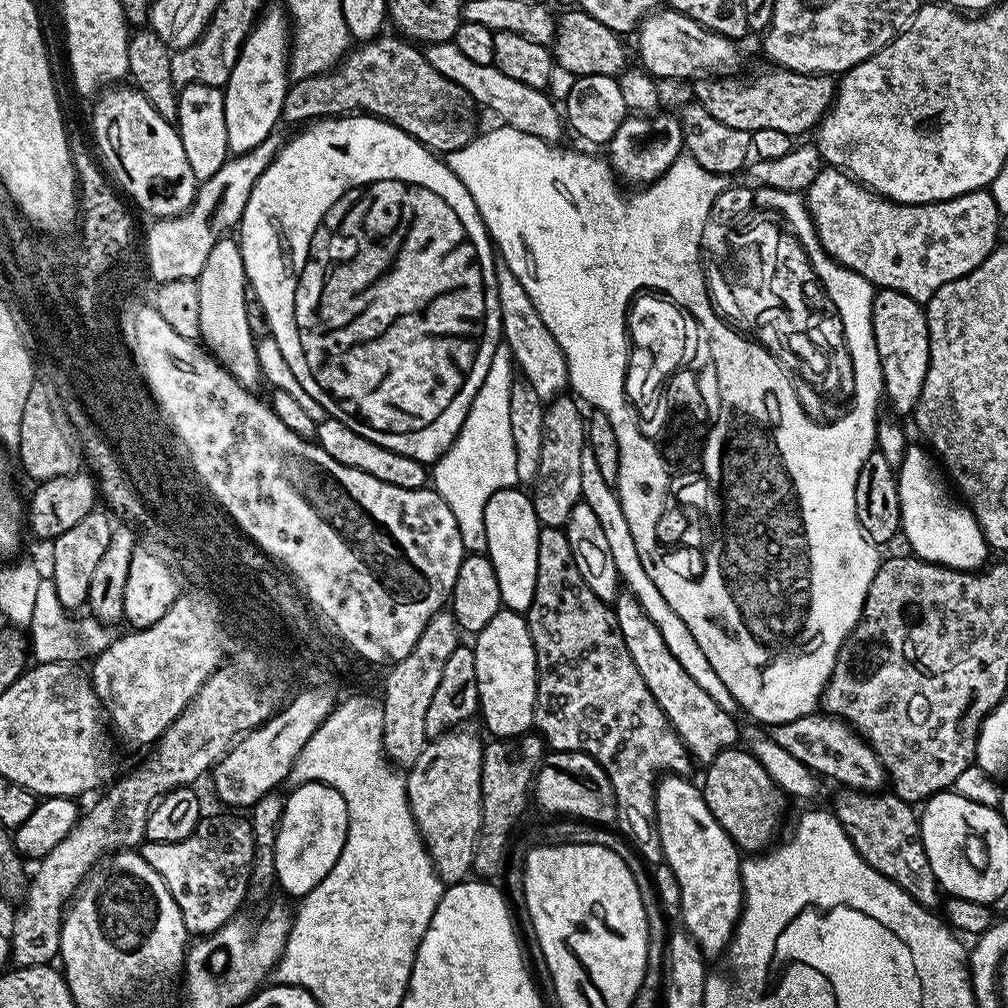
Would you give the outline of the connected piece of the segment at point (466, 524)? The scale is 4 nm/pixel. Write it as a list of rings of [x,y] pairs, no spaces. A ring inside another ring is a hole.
[[[502,342],[495,348],[490,369],[462,422],[456,441],[430,468],[431,487],[444,499],[446,506],[450,506],[454,522],[458,522],[458,534],[462,534],[462,546],[468,554],[487,553],[484,525],[486,502],[495,492],[517,487],[518,484],[514,437],[510,429],[510,390],[513,379],[512,351]]]

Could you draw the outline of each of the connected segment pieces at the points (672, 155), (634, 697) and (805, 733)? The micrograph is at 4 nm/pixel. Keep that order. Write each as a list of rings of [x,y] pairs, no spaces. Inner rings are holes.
[[[661,111],[659,114],[628,114],[625,115],[622,126],[610,138],[606,145],[606,159],[612,166],[612,171],[625,185],[647,186],[652,184],[684,152],[684,139],[679,115]]]
[[[541,527],[538,534],[538,582],[534,586],[534,602],[528,607],[526,613],[530,638],[534,642],[536,651],[536,719],[534,728],[542,737],[545,745],[554,752],[584,752],[593,756],[603,766],[604,773],[610,778],[610,786],[614,790],[616,799],[616,819],[618,831],[634,845],[637,852],[645,861],[656,862],[661,859],[660,835],[656,829],[656,786],[661,774],[688,774],[694,767],[694,761],[688,754],[688,748],[681,742],[680,736],[672,729],[671,722],[666,718],[662,706],[650,694],[646,682],[642,682],[642,674],[638,674],[638,666],[634,666],[634,658],[630,658],[630,650],[626,650],[626,642],[618,630],[615,611],[610,607],[609,601],[600,600],[590,586],[578,574],[578,566],[574,566],[574,554],[570,554],[570,542],[566,538],[563,528]]]
[[[827,714],[799,716],[785,724],[773,724],[770,735],[782,750],[790,750],[798,762],[816,773],[817,777],[829,776],[838,780],[847,789],[857,792],[879,793],[885,787],[886,773],[878,754],[844,720]]]

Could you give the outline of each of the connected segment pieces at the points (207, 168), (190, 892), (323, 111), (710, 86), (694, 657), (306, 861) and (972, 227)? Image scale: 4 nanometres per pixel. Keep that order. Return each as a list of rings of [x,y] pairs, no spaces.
[[[205,84],[183,85],[176,97],[174,123],[182,138],[182,147],[186,150],[186,158],[190,161],[190,170],[194,170],[196,181],[203,182],[206,178],[214,178],[214,174],[218,174],[218,170],[222,170],[222,166],[230,158],[228,143],[226,142],[226,106],[224,105],[223,91]]]
[[[208,816],[198,822],[196,831],[182,842],[147,841],[142,855],[148,865],[166,882],[174,902],[182,910],[193,937],[211,936],[237,915],[240,903],[250,892],[252,859],[255,857],[251,822],[240,816]]]
[[[396,34],[388,35],[357,43],[327,72],[289,83],[282,102],[283,119],[296,124],[299,120],[335,118],[359,110],[390,121],[437,154],[465,148],[477,135],[476,101],[458,82],[450,82],[450,78],[434,70],[427,55],[415,43]]]
[[[779,66],[764,72],[753,80],[737,78],[700,78],[695,81],[695,99],[718,122],[734,126],[734,130],[746,130],[753,133],[758,130],[782,130],[782,134],[800,138],[803,132],[811,133],[823,120],[836,98],[837,85],[828,74],[809,74],[791,72]]]
[[[587,450],[582,454],[582,503],[590,506],[590,510],[594,510],[598,522],[602,525],[602,531],[606,534],[606,543],[610,546],[610,555],[614,557],[614,566],[618,570],[623,587],[634,594],[642,610],[646,610],[646,618],[650,618],[650,622],[658,626],[658,634],[662,634],[670,654],[678,658],[682,670],[686,670],[686,674],[690,674],[690,678],[694,678],[694,682],[698,682],[698,686],[702,686],[702,690],[706,690],[706,694],[710,694],[710,698],[714,698],[714,702],[718,702],[722,710],[735,713],[738,705],[734,694],[726,690],[726,682],[718,678],[714,666],[710,666],[710,658],[702,654],[702,646],[698,646],[698,638],[690,634],[690,626],[686,626],[686,622],[682,622],[682,618],[674,614],[670,602],[662,598],[662,590],[658,590],[658,586],[654,586],[654,581],[650,579],[650,574],[646,574],[646,566],[642,566],[642,558],[638,558],[638,546],[634,543],[634,534],[630,534],[630,522],[626,522],[626,514],[622,514],[620,497],[615,487],[608,484],[606,478],[602,478],[602,473],[598,471],[598,462],[594,462],[594,454]]]
[[[301,782],[291,789],[292,793],[287,793],[284,802],[284,813],[281,816],[280,825],[277,828],[277,840],[274,842],[274,866],[276,867],[275,883],[281,888],[284,887],[290,895],[295,898],[303,898],[307,892],[314,890],[314,886],[318,886],[318,882],[322,882],[322,878],[326,878],[326,874],[330,874],[330,870],[334,866],[334,862],[338,862],[338,858],[344,853],[344,843],[348,837],[348,807],[342,798],[342,794],[338,794],[338,790],[334,790],[329,784],[317,784],[315,782]]]
[[[831,166],[821,167],[820,173],[814,178],[814,182],[806,193],[806,210],[810,214],[811,227],[816,227],[814,233],[815,239],[822,242],[824,252],[833,260],[839,262],[842,266],[846,266],[850,270],[854,270],[858,274],[862,274],[862,278],[866,278],[877,289],[889,288],[890,290],[898,290],[902,294],[906,294],[910,298],[914,298],[920,305],[927,305],[930,297],[938,290],[942,290],[942,286],[946,286],[946,282],[954,282],[958,278],[962,278],[966,274],[970,274],[970,270],[974,270],[980,263],[998,247],[998,239],[996,235],[1000,232],[1000,219],[1002,213],[1000,207],[994,202],[991,191],[981,190],[979,192],[967,192],[953,200],[943,200],[942,202],[934,202],[933,204],[896,204],[892,200],[887,200],[885,196],[879,196],[877,192],[872,192],[865,188],[863,184],[852,179],[847,172],[841,168]]]

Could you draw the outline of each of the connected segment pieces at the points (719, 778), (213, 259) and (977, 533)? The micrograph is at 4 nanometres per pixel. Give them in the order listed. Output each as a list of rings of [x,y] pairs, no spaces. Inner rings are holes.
[[[740,746],[723,748],[706,765],[705,772],[708,773],[702,783],[704,801],[706,806],[710,806],[710,814],[714,814],[718,826],[722,826],[737,848],[745,853],[763,853],[773,843],[772,835],[784,816],[785,793],[772,781],[770,774],[766,774],[751,752]]]
[[[225,238],[219,240],[210,250],[210,258],[206,258],[206,266],[202,266],[202,274],[198,277],[200,297],[198,298],[198,318],[200,319],[200,340],[203,347],[207,348],[216,361],[245,388],[252,390],[256,383],[262,380],[260,363],[256,353],[257,339],[250,332],[247,321],[247,310],[250,307],[250,285],[248,276],[244,273],[244,263],[240,253],[239,243],[235,239]]]
[[[909,446],[905,450],[898,469],[903,539],[908,539],[908,544],[912,547],[909,549],[915,555],[931,564],[945,564],[947,568],[959,568],[961,572],[983,569],[989,559],[987,556],[990,555],[990,549],[980,523],[976,521],[971,508],[959,503],[952,504],[944,489],[945,481],[933,453],[927,447],[919,447]]]

